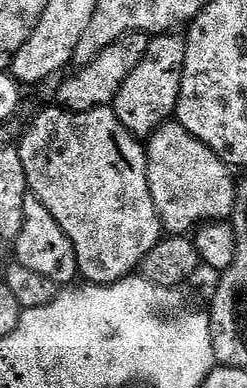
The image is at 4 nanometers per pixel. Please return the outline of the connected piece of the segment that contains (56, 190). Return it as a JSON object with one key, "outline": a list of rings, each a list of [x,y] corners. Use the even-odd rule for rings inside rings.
{"outline":[[[52,106],[46,112],[41,112],[33,120],[33,125],[25,132],[25,137],[22,138],[21,144],[19,143],[19,151],[23,158],[23,170],[27,174],[27,182],[29,183],[29,191],[32,195],[39,198],[39,202],[43,202],[43,206],[47,206],[47,210],[51,210],[51,218],[55,218],[55,222],[59,222],[59,226],[63,226],[63,234],[67,234],[67,238],[71,238],[71,246],[75,246],[75,258],[77,259],[77,271],[82,277],[86,276],[90,285],[94,284],[113,284],[116,280],[124,280],[126,276],[134,275],[140,269],[141,263],[147,258],[147,254],[151,254],[151,250],[156,244],[163,239],[163,229],[161,226],[161,219],[159,214],[155,210],[155,202],[151,198],[151,190],[149,189],[149,183],[147,182],[147,170],[149,169],[149,158],[146,149],[143,147],[142,141],[131,135],[128,130],[121,125],[119,118],[113,113],[112,107],[108,108],[96,108],[95,110],[87,110],[86,112],[66,112],[64,108],[60,106]]]}

